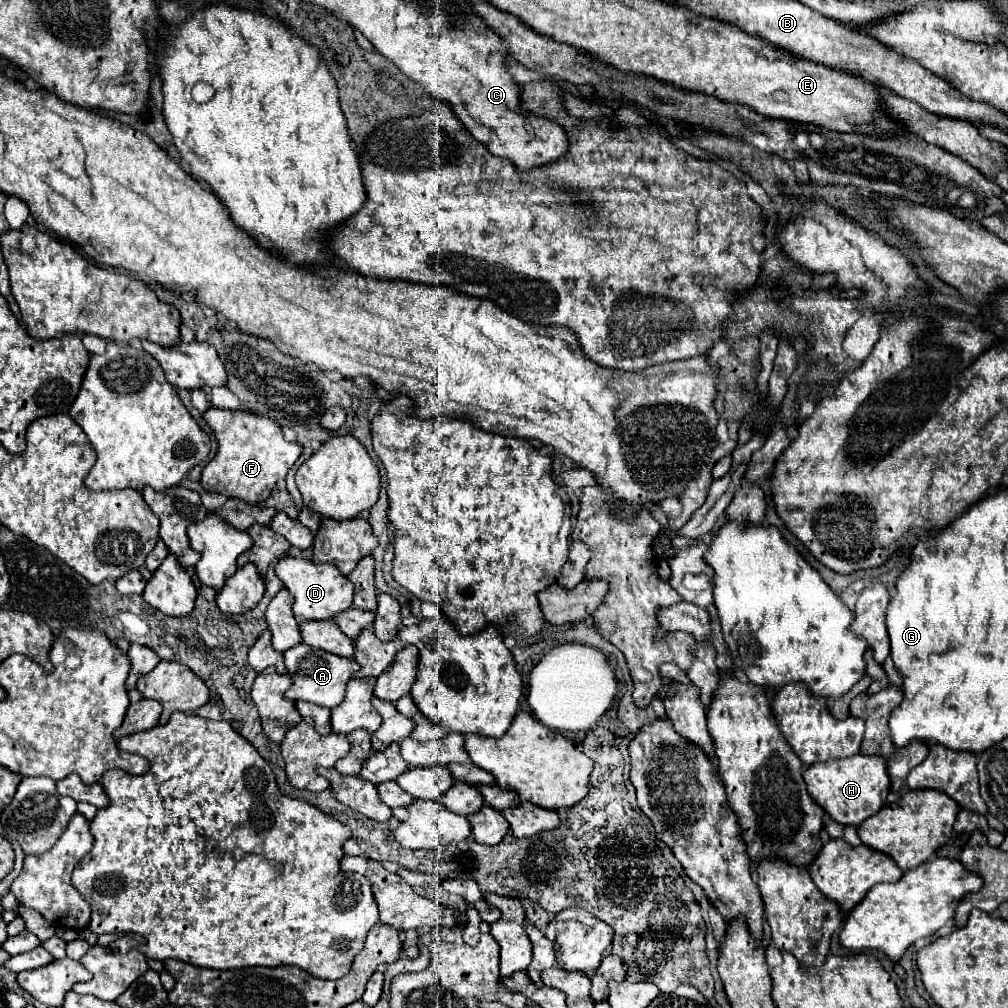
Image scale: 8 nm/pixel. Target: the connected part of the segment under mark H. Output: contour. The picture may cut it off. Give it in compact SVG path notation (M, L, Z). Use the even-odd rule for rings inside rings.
M857 754L841 760L827 760L827 762L817 762L811 764L803 778L807 782L807 790L811 798L821 804L835 822L839 824L853 824L859 826L865 818L877 814L891 790L889 774L887 774L887 764L885 756L867 756L867 754Z

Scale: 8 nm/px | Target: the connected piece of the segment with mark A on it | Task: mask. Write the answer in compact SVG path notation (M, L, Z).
M297 644L289 650L283 652L285 656L285 666L287 666L287 674L291 676L293 684L287 690L287 698L291 700L307 700L313 704L321 704L325 708L335 708L337 704L343 702L345 698L345 686L349 682L349 678L353 676L353 672L357 672L357 662L351 658L341 658L329 652L321 652L313 646L307 644Z

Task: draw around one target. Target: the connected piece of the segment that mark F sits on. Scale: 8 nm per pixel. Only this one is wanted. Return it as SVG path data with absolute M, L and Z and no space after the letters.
M209 408L203 418L219 444L215 458L205 466L201 474L201 484L207 492L241 498L245 502L259 502L261 494L265 492L267 498L277 482L287 476L289 468L301 456L301 446L297 442L287 442L279 422L269 416L249 414L245 410Z

